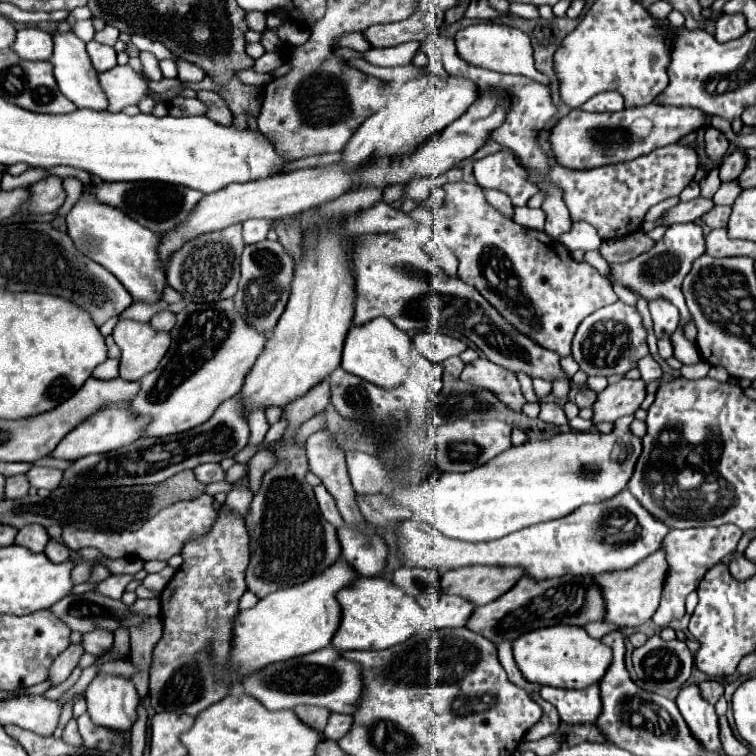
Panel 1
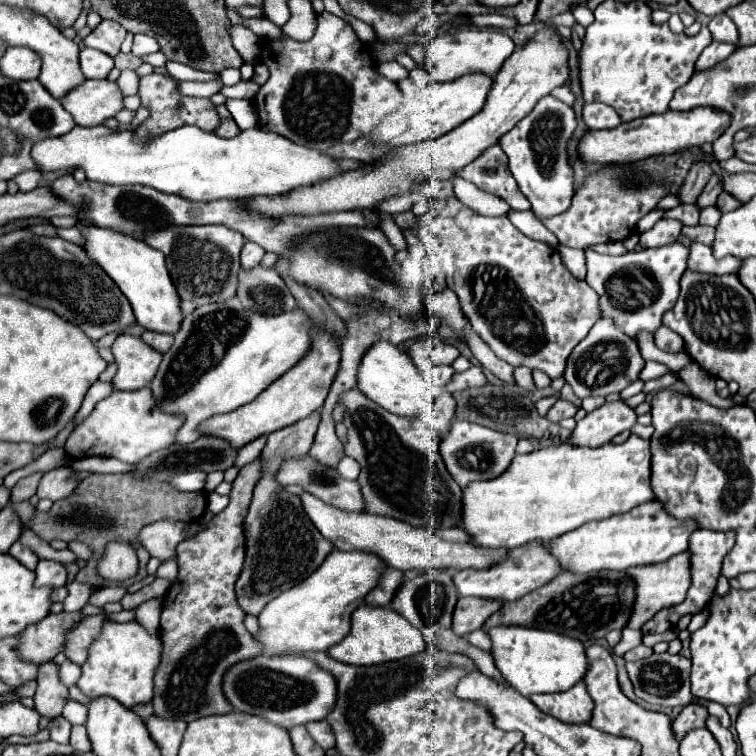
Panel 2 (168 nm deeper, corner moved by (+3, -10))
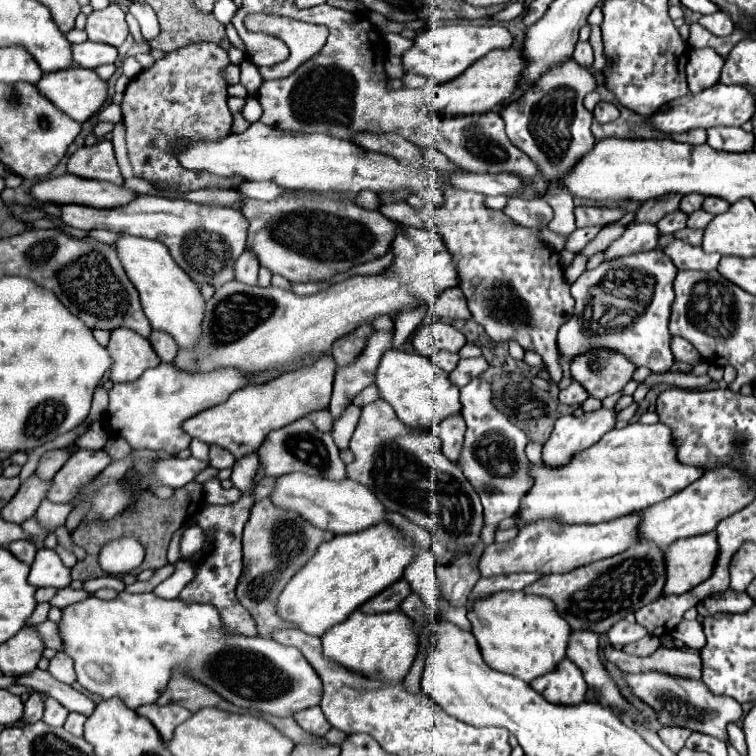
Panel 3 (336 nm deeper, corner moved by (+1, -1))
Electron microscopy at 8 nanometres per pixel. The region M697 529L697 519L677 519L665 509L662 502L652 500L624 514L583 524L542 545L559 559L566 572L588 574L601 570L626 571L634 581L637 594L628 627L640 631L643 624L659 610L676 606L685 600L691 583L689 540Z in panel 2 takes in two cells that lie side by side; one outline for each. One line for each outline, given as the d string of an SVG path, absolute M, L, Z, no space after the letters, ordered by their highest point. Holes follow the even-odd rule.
M652 500L624 514L583 524L542 545L559 559L566 572L588 574L601 570L627 571L636 566L664 562L676 554L688 551L690 537L697 529L697 519L677 519L665 509L662 502Z
M681 552L668 558L668 560L664 560L664 562L628 568L626 573L634 581L634 591L637 594L628 627L640 631L643 624L653 618L659 610L676 606L685 600L686 592L689 591L691 583L690 552Z

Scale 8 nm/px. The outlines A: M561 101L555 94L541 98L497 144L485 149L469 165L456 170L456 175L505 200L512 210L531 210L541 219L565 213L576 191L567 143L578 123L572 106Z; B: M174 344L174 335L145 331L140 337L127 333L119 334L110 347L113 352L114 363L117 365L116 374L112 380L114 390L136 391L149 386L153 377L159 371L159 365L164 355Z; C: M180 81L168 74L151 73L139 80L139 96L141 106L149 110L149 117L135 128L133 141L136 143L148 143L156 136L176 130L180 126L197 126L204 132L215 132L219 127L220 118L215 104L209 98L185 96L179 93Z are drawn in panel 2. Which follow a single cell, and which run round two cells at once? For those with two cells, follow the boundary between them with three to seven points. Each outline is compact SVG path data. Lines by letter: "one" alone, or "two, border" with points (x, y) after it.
A: two, border (498, 143), (507, 157), (509, 171), (516, 181), (518, 189), (530, 204), (531, 209)
B: two, border (140, 336), (150, 346), (161, 355)
C: one

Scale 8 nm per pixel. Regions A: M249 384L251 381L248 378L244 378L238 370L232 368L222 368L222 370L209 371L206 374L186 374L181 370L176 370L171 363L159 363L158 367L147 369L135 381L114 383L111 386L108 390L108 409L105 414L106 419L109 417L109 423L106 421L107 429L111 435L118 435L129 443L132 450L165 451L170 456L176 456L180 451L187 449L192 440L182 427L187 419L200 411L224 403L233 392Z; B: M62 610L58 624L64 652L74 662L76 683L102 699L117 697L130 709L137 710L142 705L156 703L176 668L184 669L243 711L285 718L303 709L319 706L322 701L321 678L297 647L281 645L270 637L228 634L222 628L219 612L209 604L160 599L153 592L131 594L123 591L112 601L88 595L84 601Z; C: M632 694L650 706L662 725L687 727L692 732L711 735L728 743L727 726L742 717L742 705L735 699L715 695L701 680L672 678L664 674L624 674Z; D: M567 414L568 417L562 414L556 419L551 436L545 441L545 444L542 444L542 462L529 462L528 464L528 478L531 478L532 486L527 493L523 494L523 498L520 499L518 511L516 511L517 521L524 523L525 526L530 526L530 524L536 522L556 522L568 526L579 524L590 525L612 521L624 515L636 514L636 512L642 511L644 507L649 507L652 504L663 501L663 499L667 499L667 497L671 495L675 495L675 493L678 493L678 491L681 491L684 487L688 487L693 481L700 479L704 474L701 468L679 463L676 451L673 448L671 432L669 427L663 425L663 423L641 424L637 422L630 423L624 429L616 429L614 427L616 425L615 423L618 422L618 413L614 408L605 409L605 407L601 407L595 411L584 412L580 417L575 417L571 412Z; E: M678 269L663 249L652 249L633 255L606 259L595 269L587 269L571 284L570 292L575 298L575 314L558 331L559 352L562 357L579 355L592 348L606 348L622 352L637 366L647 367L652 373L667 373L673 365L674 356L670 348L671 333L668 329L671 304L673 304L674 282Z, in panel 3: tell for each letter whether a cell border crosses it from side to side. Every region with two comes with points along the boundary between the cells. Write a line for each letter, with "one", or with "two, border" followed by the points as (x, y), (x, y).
A: one
B: one
C: one
D: two, border (613, 429), (609, 430), (591, 446), (576, 451), (562, 465), (549, 465), (542, 462)
E: one

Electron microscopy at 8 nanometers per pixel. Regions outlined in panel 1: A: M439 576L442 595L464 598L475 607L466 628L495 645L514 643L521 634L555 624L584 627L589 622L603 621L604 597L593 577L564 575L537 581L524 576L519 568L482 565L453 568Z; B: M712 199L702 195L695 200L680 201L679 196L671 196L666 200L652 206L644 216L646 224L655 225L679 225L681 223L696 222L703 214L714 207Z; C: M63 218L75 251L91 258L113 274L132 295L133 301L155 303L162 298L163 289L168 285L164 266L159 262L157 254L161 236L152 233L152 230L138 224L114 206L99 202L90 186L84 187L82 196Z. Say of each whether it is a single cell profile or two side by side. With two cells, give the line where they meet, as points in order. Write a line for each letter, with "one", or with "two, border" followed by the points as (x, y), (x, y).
A: two, border (523, 576), (497, 598), (475, 607)
B: two, border (681, 201), (665, 210), (651, 224)
C: one

